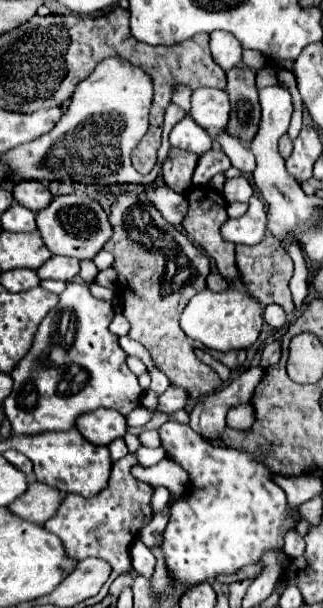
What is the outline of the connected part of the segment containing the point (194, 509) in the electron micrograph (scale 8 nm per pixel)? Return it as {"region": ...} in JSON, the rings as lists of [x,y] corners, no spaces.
{"region":[[[175,420],[165,422],[157,432],[167,456],[189,474],[189,492],[171,504],[169,524],[161,542],[173,588],[187,590],[219,574],[235,574],[243,566],[259,564],[265,552],[283,548],[285,532],[297,528],[301,514],[299,508],[289,508],[285,492],[273,482],[273,472],[263,464],[263,458],[257,458],[245,450],[213,446],[197,432],[193,432],[189,424],[179,424]]]}

